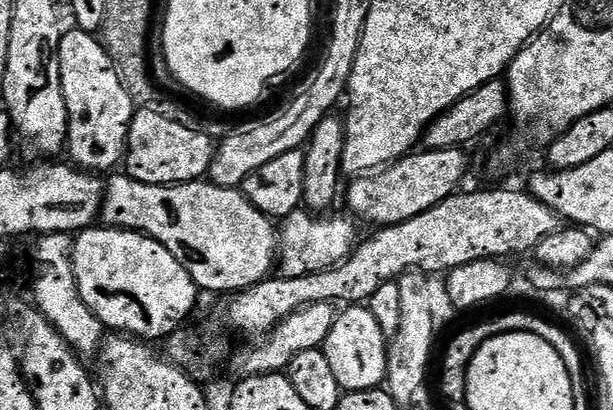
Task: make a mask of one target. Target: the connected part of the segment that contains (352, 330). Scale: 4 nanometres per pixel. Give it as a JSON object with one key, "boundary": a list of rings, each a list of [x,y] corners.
{"boundary":[[[348,307],[339,314],[323,343],[326,359],[330,359],[330,368],[338,379],[341,390],[353,393],[363,389],[379,389],[385,384],[388,375],[389,342],[384,336],[378,319],[367,307]]]}

